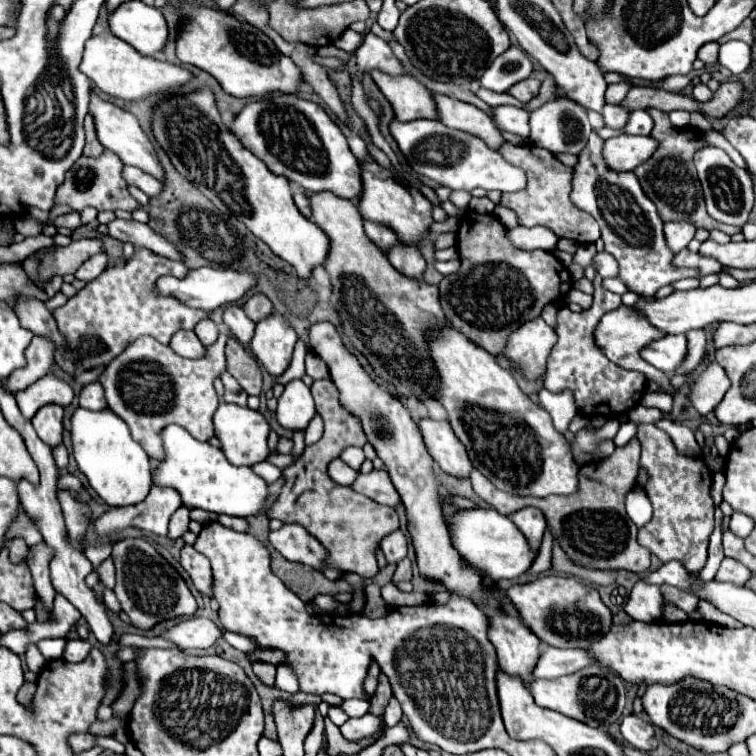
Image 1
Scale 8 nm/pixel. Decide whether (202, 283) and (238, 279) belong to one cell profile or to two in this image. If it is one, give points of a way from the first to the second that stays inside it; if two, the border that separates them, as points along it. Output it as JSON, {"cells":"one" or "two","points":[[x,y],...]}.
{"cells":"one","points":[[220,289]]}

